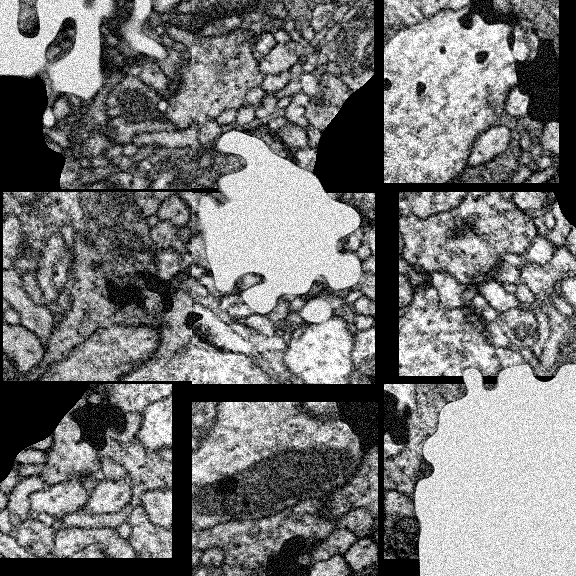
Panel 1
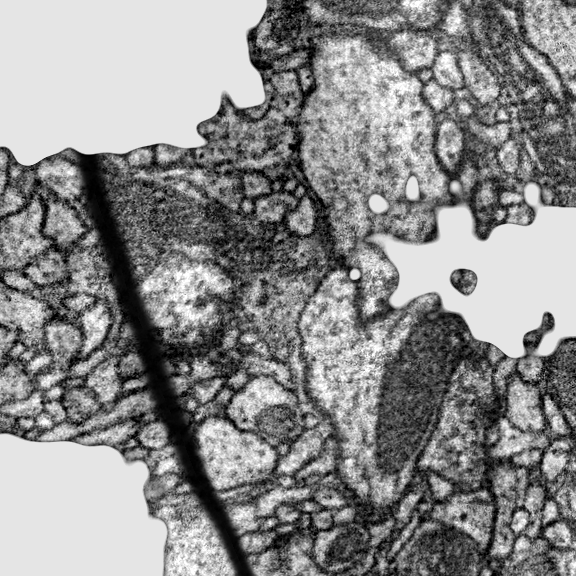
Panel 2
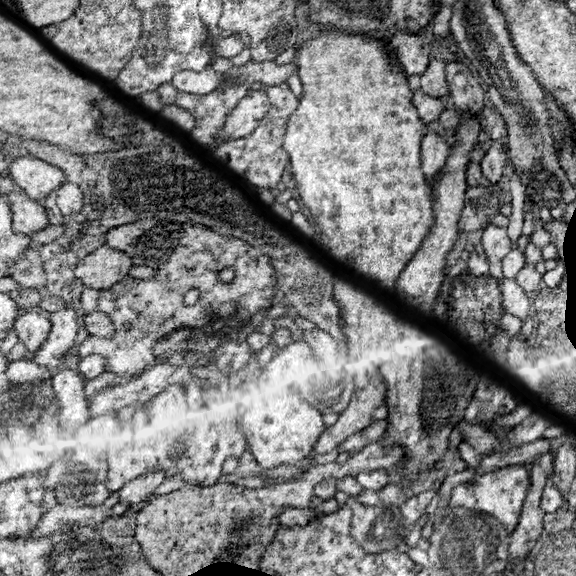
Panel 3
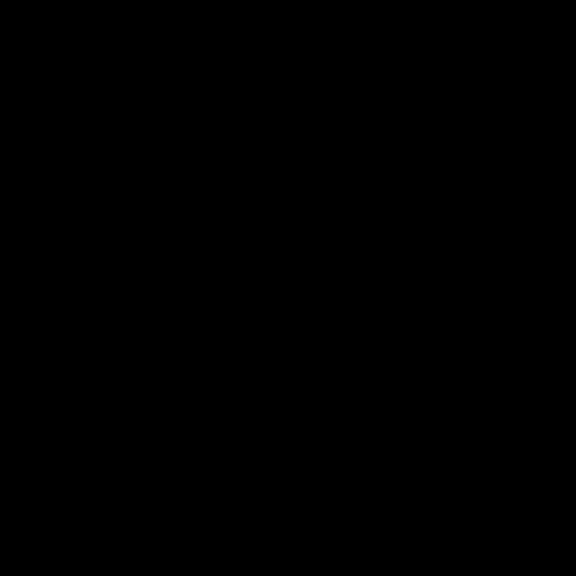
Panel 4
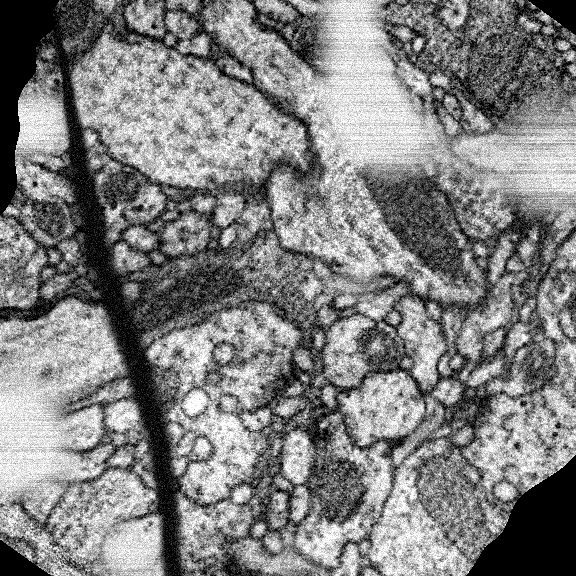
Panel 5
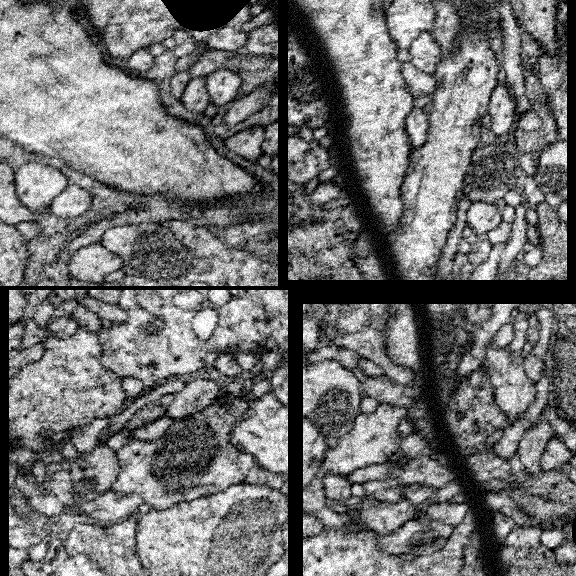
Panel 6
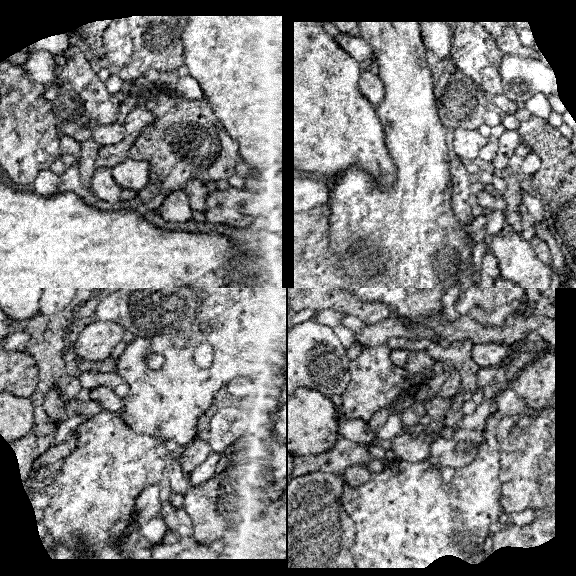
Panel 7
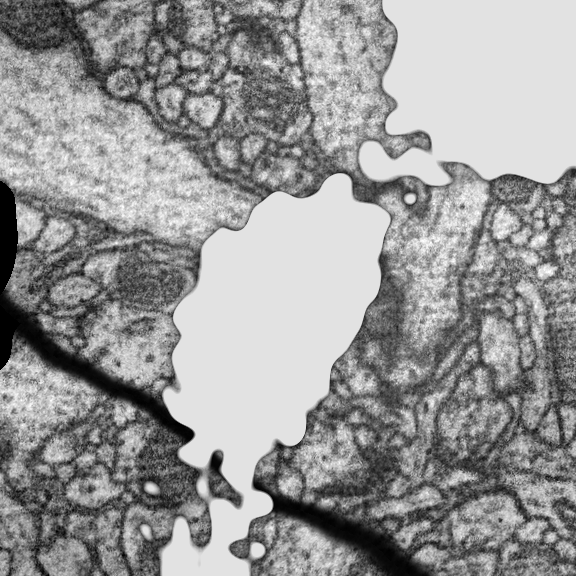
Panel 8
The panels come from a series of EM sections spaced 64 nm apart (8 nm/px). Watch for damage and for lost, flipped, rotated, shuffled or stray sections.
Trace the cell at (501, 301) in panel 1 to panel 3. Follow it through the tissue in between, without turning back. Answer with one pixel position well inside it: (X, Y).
(229, 47)

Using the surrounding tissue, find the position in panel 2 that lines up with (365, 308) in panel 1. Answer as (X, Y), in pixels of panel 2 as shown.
(211, 395)

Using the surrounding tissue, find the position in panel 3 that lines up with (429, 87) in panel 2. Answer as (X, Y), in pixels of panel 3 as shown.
(419, 100)

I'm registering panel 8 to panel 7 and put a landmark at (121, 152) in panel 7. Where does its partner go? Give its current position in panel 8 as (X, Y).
(201, 84)

